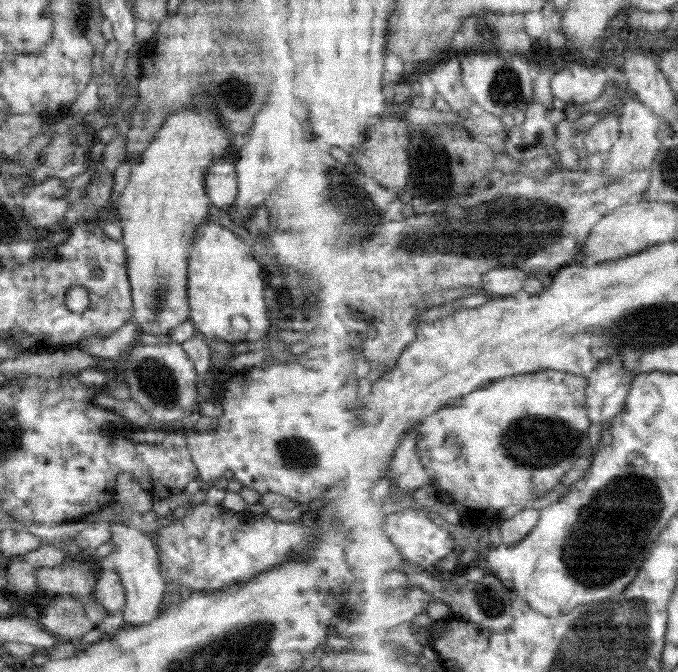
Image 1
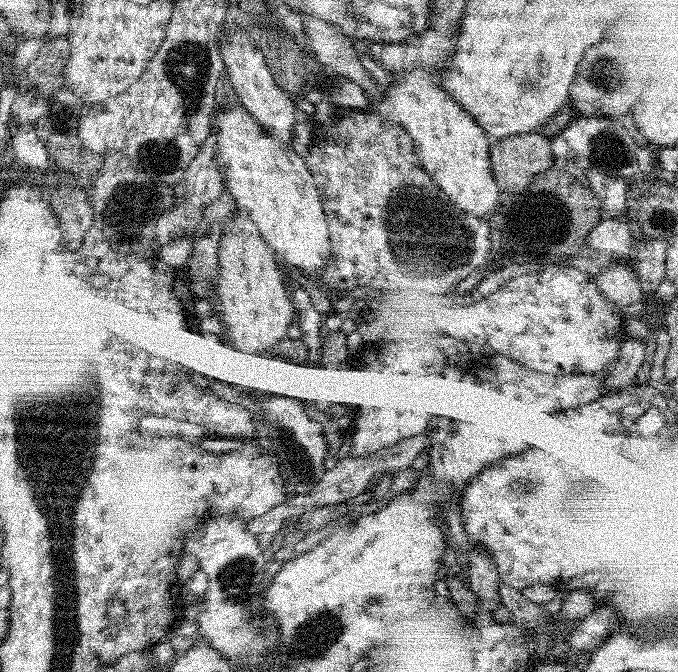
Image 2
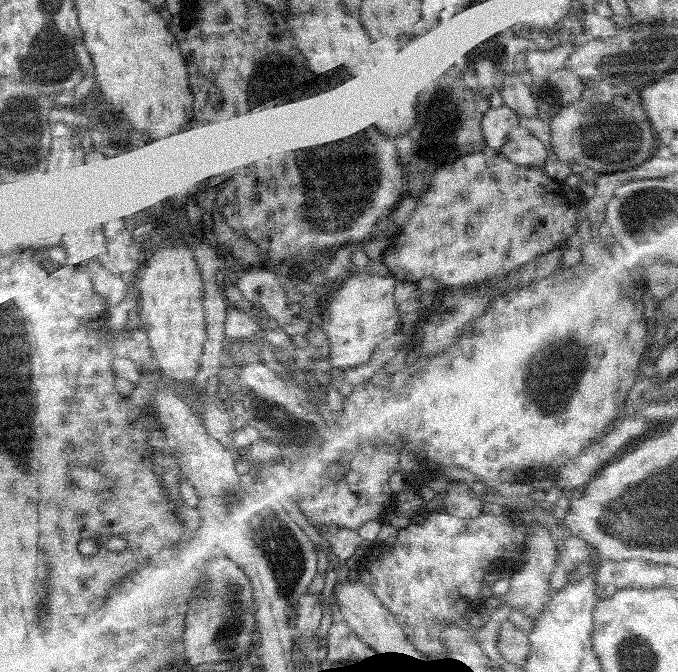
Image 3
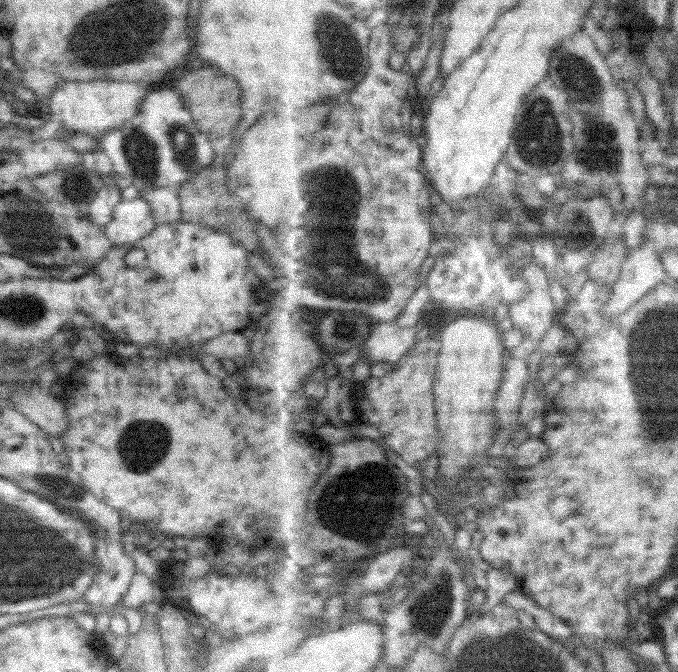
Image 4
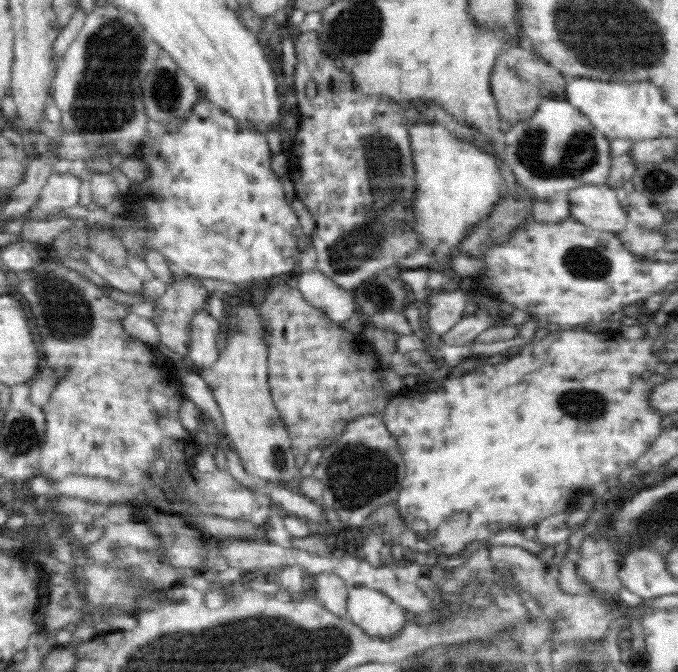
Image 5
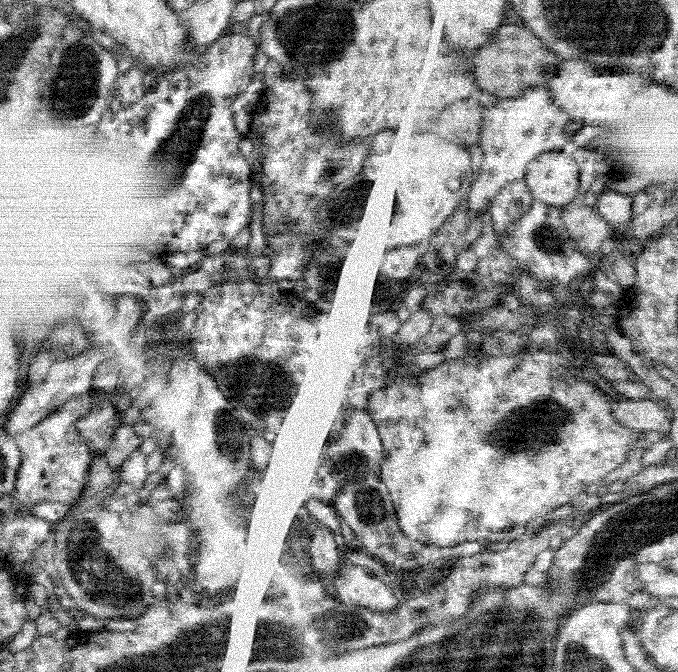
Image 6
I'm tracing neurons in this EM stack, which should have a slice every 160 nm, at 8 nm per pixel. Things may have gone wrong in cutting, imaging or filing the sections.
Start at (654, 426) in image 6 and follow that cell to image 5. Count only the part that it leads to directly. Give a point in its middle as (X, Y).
(673, 395)

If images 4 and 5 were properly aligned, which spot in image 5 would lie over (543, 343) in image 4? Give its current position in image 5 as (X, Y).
(180, 305)

